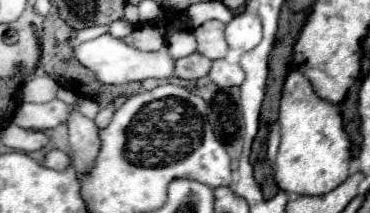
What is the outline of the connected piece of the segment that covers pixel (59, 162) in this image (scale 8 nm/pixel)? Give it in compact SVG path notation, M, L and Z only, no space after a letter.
M59 149L49 151L49 153L45 155L45 167L57 169L57 171L65 169L65 167L69 165L69 155L67 155L67 163L65 163L65 155L67 155L67 153L63 153L63 151L59 151Z

